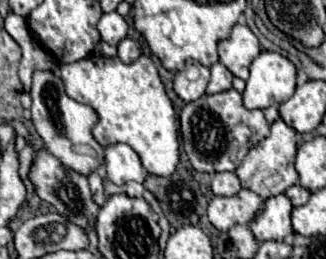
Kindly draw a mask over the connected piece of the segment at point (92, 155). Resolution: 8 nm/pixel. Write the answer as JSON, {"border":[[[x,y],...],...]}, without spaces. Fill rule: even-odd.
{"border":[[[36,70],[34,80],[32,80],[32,122],[36,126],[36,132],[44,140],[44,146],[66,166],[74,168],[76,172],[90,174],[92,170],[102,166],[102,146],[92,138],[92,126],[94,120],[98,118],[96,112],[72,100],[66,90],[64,82],[52,72],[52,70]]]}

